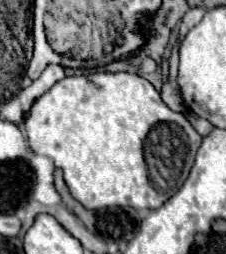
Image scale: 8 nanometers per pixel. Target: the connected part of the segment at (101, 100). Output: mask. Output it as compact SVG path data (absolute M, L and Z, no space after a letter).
M97 71L89 75L71 75L57 81L47 93L33 101L21 125L27 133L29 147L39 155L47 155L57 169L63 169L63 179L71 195L85 209L159 209L185 183L193 167L195 153L201 145L201 135L193 129L185 115L171 111L147 79L125 71Z

